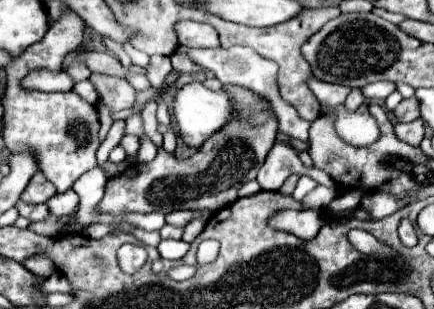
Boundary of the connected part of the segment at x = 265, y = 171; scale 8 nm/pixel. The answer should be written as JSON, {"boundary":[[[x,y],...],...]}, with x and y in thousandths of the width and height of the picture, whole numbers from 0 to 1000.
{"boundary":[[[636,456],[631,476],[622,482],[608,534],[599,540],[594,553],[594,592],[604,612],[622,612],[622,618],[641,618],[641,605],[650,605],[650,592],[664,579],[671,566],[698,570],[707,566],[721,576],[733,595],[753,605],[774,605],[776,595],[756,560],[728,547],[728,540],[705,540],[677,476],[668,476],[664,463],[654,456]]]}

